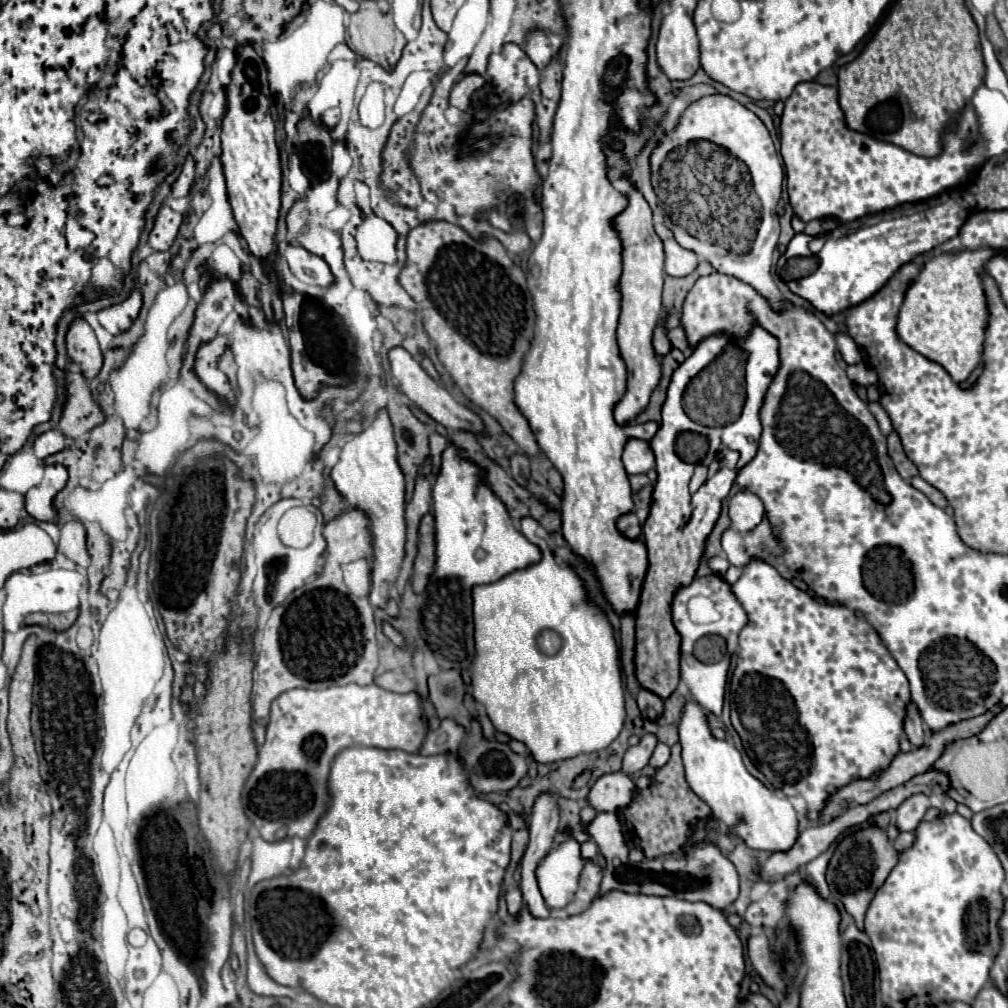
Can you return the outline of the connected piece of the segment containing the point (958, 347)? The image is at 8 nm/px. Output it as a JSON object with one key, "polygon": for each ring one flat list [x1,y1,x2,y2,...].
{"polygon":[[961,248,927,256,919,276,907,286,897,316,899,338,927,360,941,364,957,384,965,382,983,358,985,330,989,324,983,272,995,254,999,254,995,248]]}

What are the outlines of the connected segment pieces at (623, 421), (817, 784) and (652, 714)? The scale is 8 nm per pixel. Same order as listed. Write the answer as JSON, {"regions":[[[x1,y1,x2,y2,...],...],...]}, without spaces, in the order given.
{"regions":[[[639,192,629,194,629,206,615,218,615,228,623,240,623,274,619,282,621,318,617,328,617,340,619,340,621,358,625,360,629,372,627,392,621,398,621,402,615,406,615,422,619,426,627,426,649,406,651,394,661,380,661,356,653,350,651,342,653,342,653,328,661,314,665,254,663,254,663,242,659,240,653,228,651,208]],[[751,560,745,568,741,578,731,586,735,592,737,600,743,604,749,624,741,630,739,634,739,652,737,652,737,666,731,676,731,722,737,730,737,734,743,740,743,746,755,766,767,776,767,780,777,788,783,790,785,796,803,796,807,800,807,816,809,820,817,820,819,810,823,808,823,800,831,796,837,788,849,784,851,780,857,778,869,778,875,776,881,768,887,768,891,758,899,752,899,738,903,736,903,718,905,718,905,706,911,702,909,694,909,682,901,668,895,664,891,652,883,648,883,642,879,640,879,634,867,620,855,616,853,610,847,606,839,604,823,604,813,600,807,592,795,588,789,580,785,580,773,566,761,562,761,560]],[[643,688,639,690,637,704,639,704,639,710,641,710,643,718,657,720,663,714,663,702,661,702,661,698,657,694,649,692,649,690,643,690]]]}

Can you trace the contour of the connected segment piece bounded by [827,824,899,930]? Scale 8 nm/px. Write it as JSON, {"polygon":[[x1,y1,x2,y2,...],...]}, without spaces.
{"polygon":[[871,824,867,828,857,828,853,834,845,836,837,844,827,866,827,884,831,890,831,898,843,904,845,912,855,918,855,926,859,930,863,930,863,918,869,902,887,880,889,872,897,864,897,858,899,858,899,852,893,848,891,840,887,838,885,828,877,824]]}

